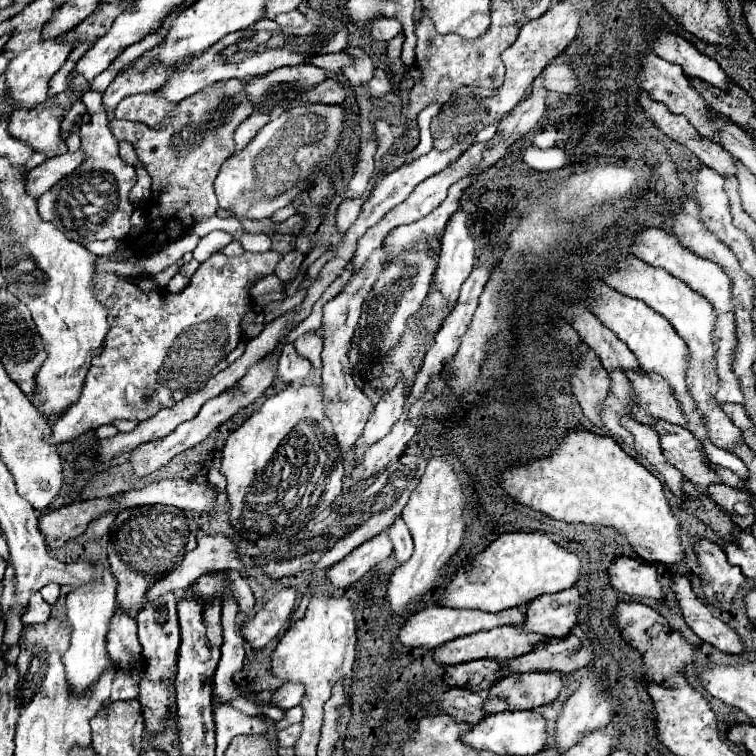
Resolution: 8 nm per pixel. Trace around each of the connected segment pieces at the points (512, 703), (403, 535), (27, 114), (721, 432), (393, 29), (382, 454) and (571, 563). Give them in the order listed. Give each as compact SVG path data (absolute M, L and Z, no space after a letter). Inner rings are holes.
M527 672L509 674L489 688L485 712L533 710L553 702L567 684L561 672Z
M397 518L389 530L391 530L393 546L395 546L393 556L395 556L395 560L397 560L399 564L403 564L403 562L407 562L407 560L411 558L411 554L413 554L411 534L409 534L409 530L407 530L407 526L405 526L405 522L403 522L401 518Z
M71 72L69 74L69 88L57 96L51 96L49 100L45 100L43 104L37 104L35 108L31 110L25 110L25 108L19 108L11 114L9 118L9 128L7 132L19 140L23 140L25 144L31 144L37 152L43 152L47 154L47 158L53 158L53 156L59 156L59 154L65 154L67 152L67 144L63 142L61 134L59 134L59 124L61 120L65 118L65 114L71 110L71 106L79 100L79 94L81 90L71 86L71 82L77 78L77 72Z
M627 258L627 260L619 262L617 270L607 276L607 284L613 286L621 294L643 300L647 306L651 306L655 312L659 312L663 318L667 318L671 322L671 326L677 330L677 334L689 346L687 386L703 414L711 442L717 448L723 448L729 452L735 446L743 444L743 434L739 432L739 428L735 428L735 424L731 424L731 418L721 410L719 402L715 400L715 392L719 388L719 376L717 376L717 352L715 352L715 344L713 344L715 310L711 308L711 304L703 296L699 296L695 290L691 290L685 282L677 280L663 268L655 268L655 266L641 262L639 258Z
M377 18L371 22L371 36L377 40L391 40L401 32L401 24L393 18Z
M401 414L399 422L393 426L393 430L383 440L379 440L377 444L373 444L367 450L363 464L357 470L353 470L351 478L355 482L361 482L361 480L375 476L377 472L381 472L393 458L403 454L403 448L413 438L413 434L415 434L415 426L407 422L407 414Z
M537 532L501 534L469 566L455 572L445 588L441 604L451 608L501 612L513 606L529 604L537 596L571 588L579 582L579 578L581 558L563 546L557 546L549 536Z

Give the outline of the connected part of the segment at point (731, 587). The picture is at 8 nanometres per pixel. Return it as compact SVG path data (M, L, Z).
M701 540L695 544L695 550L701 562L701 572L709 576L709 582L703 584L707 602L719 606L721 610L729 610L739 588L745 584L745 576L737 566L727 562L725 552L717 544Z

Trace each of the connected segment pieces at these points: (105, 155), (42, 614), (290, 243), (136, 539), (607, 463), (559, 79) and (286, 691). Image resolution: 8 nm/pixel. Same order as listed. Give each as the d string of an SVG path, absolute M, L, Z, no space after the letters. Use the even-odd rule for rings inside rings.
M87 90L81 100L87 106L87 114L91 116L89 124L81 126L81 150L87 152L87 160L81 168L71 172L71 176L59 180L59 184L55 184L39 198L39 216L43 220L49 220L67 238L79 244L89 244L95 240L109 240L109 238L121 240L129 234L131 228L129 218L135 208L129 200L129 192L137 182L137 174L135 168L125 164L119 156L117 140L107 128L109 120L105 116L101 94L95 90Z
M40 592L34 593L27 604L27 612L23 614L21 622L23 626L31 626L31 624L45 624L49 620L49 604L45 602Z
M275 234L271 239L272 249L281 252L283 255L295 249L295 236L288 234Z
M175 506L131 508L115 518L107 538L107 556L111 572L119 582L117 604L123 612L137 618L137 612L151 602L147 598L147 590L167 576L167 572L177 568L185 554L195 548L197 532L199 526L193 520L193 514Z
M569 432L549 458L533 462L531 466L521 466L513 468L511 472L505 472L501 476L501 486L517 502L545 512L555 520L617 528L621 534L627 536L633 550L647 562L675 566L685 560L685 548L681 542L681 522L673 514L661 482L637 460L625 454L621 446L609 436L595 436L591 432Z
M551 62L545 70L545 86L551 92L559 92L559 94L575 94L579 90L579 80L577 80L577 72L567 66L567 64L559 64L559 62Z
M285 682L285 684L273 694L271 704L277 706L277 708L281 708L281 710L289 710L289 708L301 704L303 694L305 694L303 684L299 684L299 682Z

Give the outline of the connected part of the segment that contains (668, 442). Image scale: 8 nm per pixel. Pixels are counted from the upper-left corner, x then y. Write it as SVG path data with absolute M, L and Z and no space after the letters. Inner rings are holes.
M659 422L655 430L659 432L665 458L677 470L681 470L683 476L699 488L701 494L707 494L707 488L711 484L723 482L719 480L717 472L711 472L711 468L707 468L707 454L703 452L703 446L699 440L695 440L695 436L691 436L687 428Z

